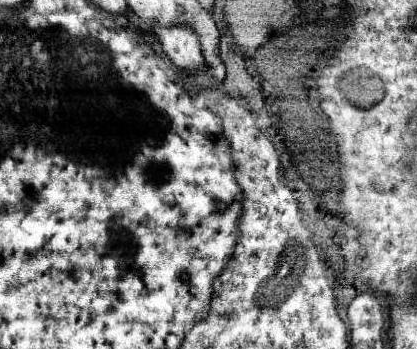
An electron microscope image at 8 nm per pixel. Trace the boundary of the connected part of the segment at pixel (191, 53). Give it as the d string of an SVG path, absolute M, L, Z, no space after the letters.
M184 25L176 27L154 27L164 53L172 59L172 63L188 73L204 71L204 59L200 53L198 37Z

